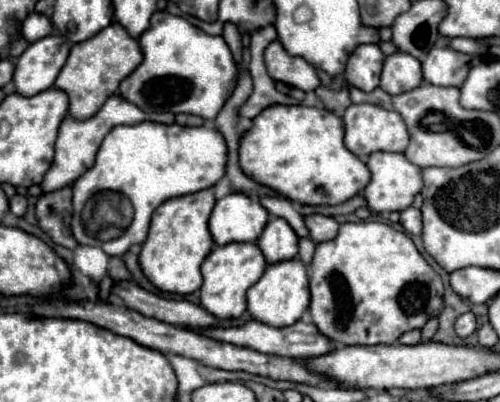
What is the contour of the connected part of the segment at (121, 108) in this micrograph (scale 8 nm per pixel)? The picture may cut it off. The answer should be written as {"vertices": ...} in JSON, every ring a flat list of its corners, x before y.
{"vertices":[[111,95,105,105,99,109,97,115,93,115,91,119,85,121,77,121,71,119,69,115,63,119,61,127,59,127,59,137,55,143,55,161,51,165,51,169,45,173,43,181,41,181,41,189,43,193,53,193,57,189,69,187,75,183,75,179,79,179,87,169,93,167,95,163,95,155,97,149,103,141,103,137,117,125,135,125,135,123,143,123,143,121,157,121,157,123,175,123,175,115,171,112,163,113,145,113,139,111,139,107,135,107,133,103,127,103,127,99,123,99,121,95]]}

